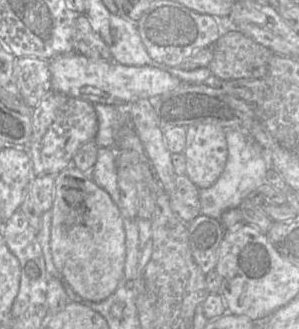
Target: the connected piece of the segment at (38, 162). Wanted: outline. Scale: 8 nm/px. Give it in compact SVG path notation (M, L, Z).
M51 92L33 109L32 135L28 152L36 176L54 175L72 166L80 147L94 140L98 131L94 104L58 92Z

